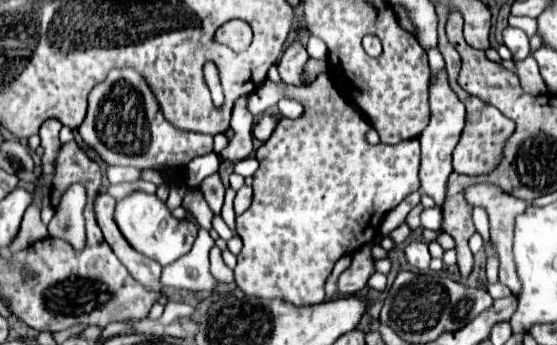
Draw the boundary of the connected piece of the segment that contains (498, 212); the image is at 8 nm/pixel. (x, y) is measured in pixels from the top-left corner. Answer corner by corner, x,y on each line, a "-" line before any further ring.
474,185
470,189
466,189
466,201
474,207
484,207
490,215
490,235
492,235
492,243
498,247
500,253
500,281
510,287
512,295
520,295
520,279
516,273
516,263
512,259
512,229
514,229
514,219
516,215
524,213
524,209
528,207
526,201
510,197
508,193
500,191
500,187
496,185

